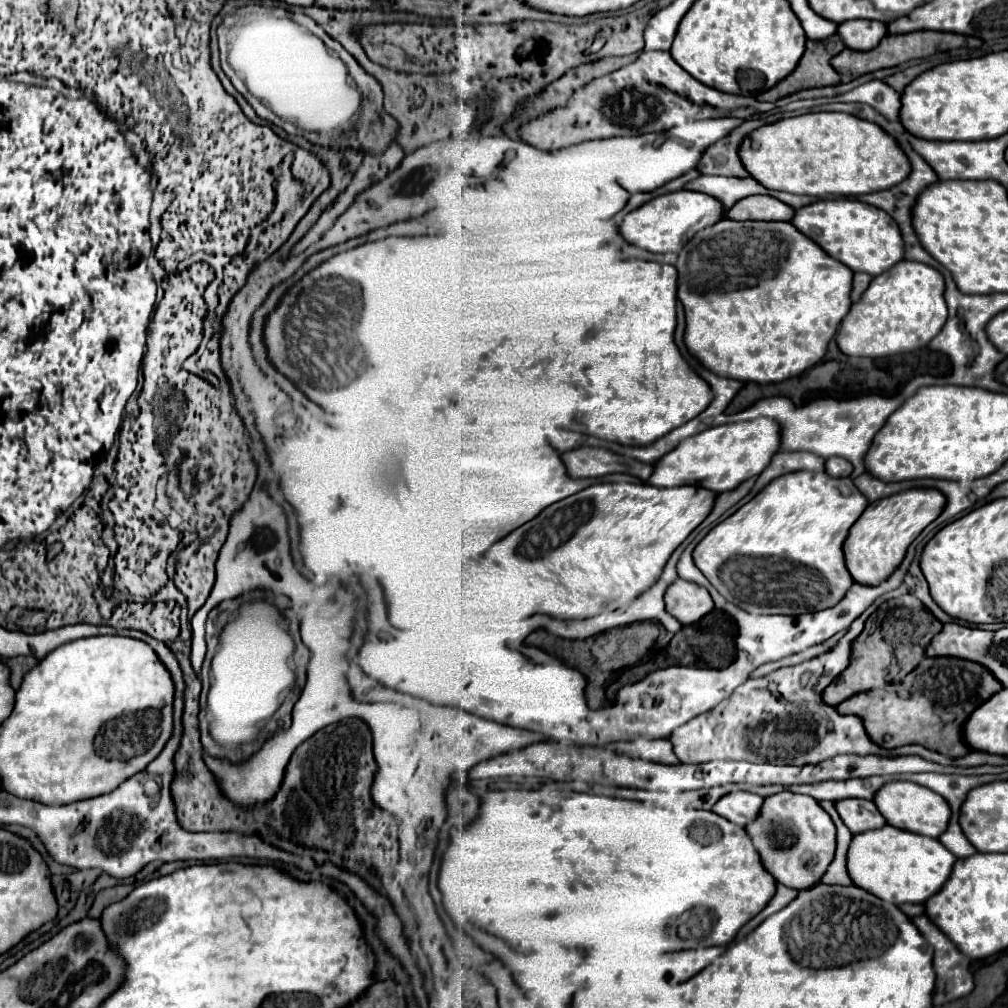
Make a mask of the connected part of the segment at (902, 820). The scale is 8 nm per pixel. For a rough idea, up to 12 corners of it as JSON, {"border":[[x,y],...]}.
{"border":[[893,781],[875,797],[889,825],[935,837],[949,803],[921,785]]}

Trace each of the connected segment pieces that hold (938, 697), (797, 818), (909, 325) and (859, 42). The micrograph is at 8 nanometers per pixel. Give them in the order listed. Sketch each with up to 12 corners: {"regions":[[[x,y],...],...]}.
{"regions":[[[929,657],[845,699],[869,739],[969,753],[963,723],[1001,691],[983,665]],[[809,795],[767,797],[747,825],[777,883],[819,883],[835,825]],[[899,261],[837,333],[845,355],[927,347],[947,321],[945,279]],[[845,21],[837,35],[853,51],[877,47],[887,25]]]}

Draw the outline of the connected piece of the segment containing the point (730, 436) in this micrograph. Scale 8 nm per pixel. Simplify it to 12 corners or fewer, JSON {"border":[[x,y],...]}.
{"border":[[769,417],[681,441],[651,485],[715,493],[757,477],[781,447]]}

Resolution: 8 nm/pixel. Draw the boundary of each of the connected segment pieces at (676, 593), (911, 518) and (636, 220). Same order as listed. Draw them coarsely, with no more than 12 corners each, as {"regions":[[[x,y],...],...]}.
{"regions":[[[677,579],[665,605],[683,625],[713,609],[705,587]],[[945,495],[871,503],[843,545],[853,579],[879,585],[939,517]],[[673,191],[641,205],[621,235],[677,253],[727,215],[711,195]]]}

